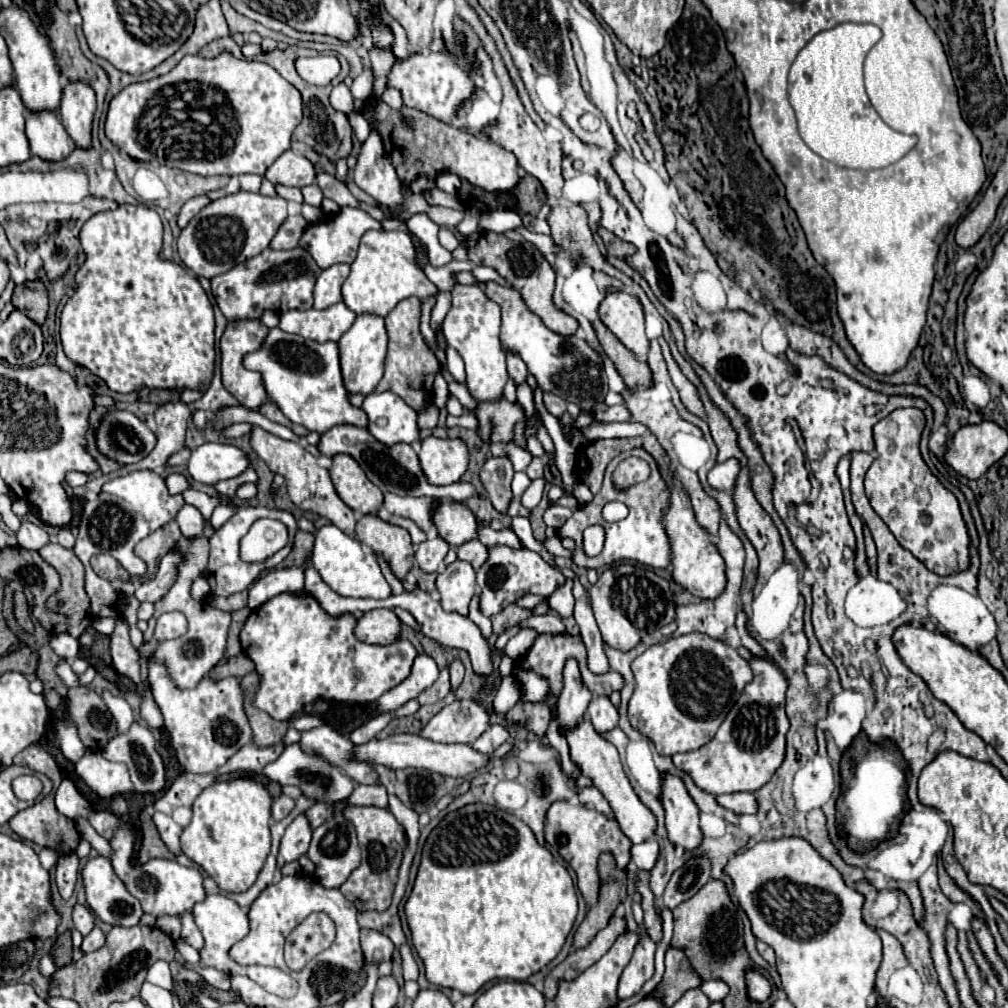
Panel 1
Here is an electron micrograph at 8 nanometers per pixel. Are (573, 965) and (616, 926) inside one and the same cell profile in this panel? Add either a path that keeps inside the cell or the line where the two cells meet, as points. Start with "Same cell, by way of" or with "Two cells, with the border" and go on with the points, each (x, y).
Same cell, by way of (595, 952)

